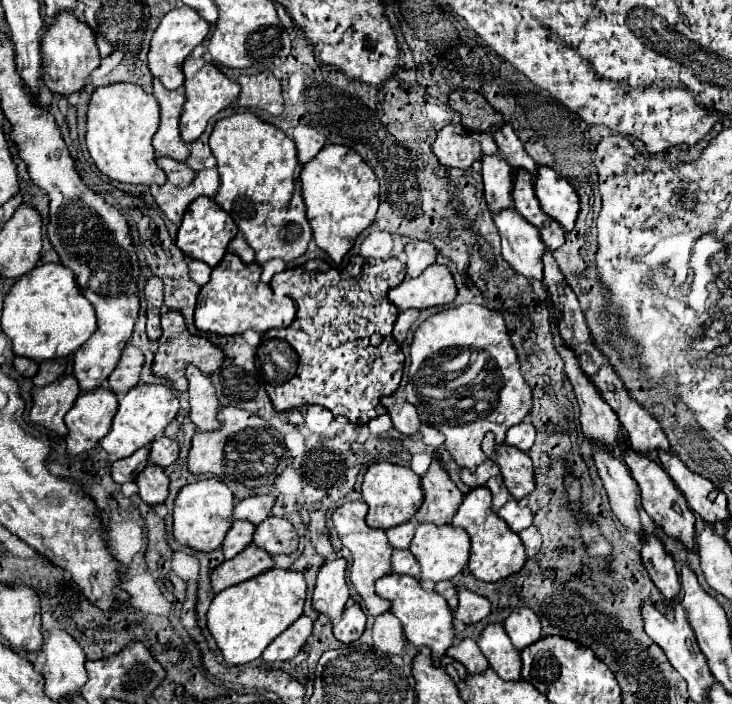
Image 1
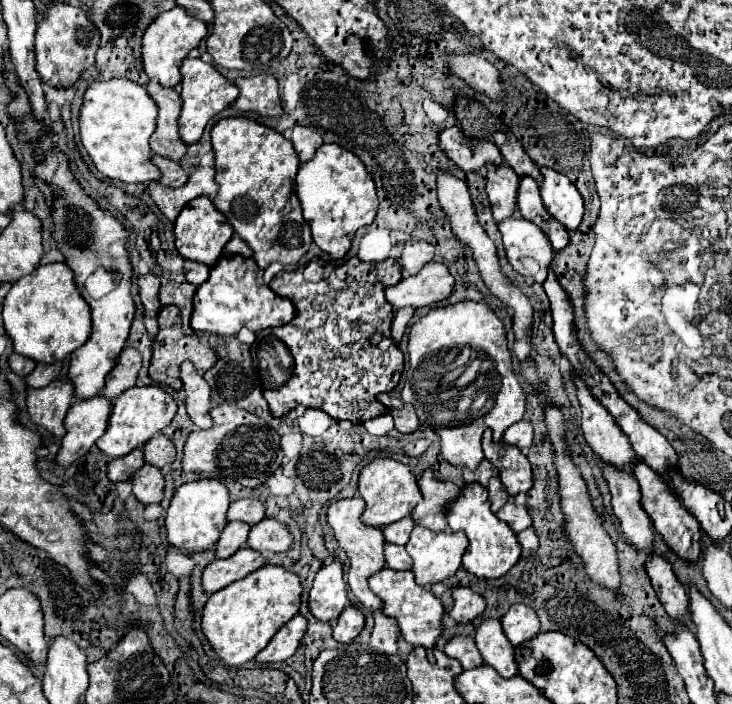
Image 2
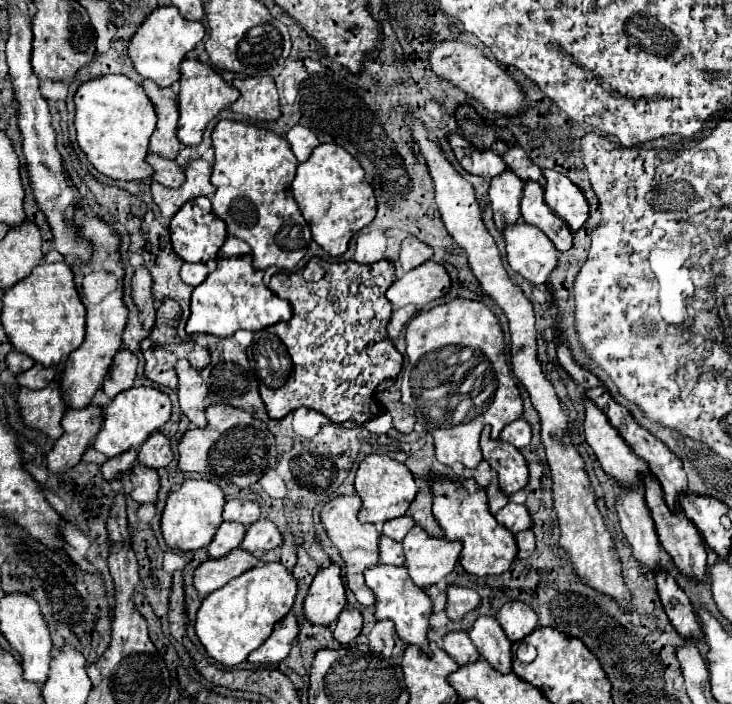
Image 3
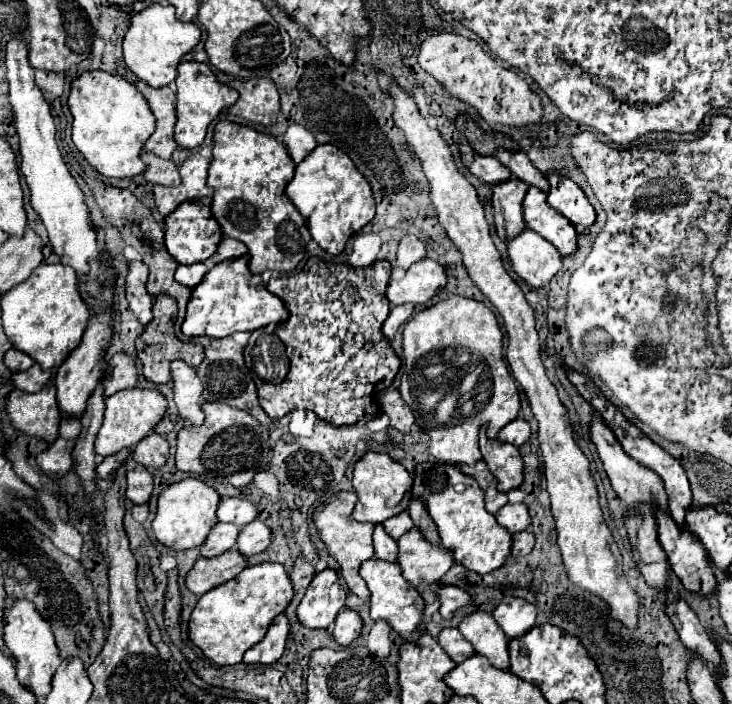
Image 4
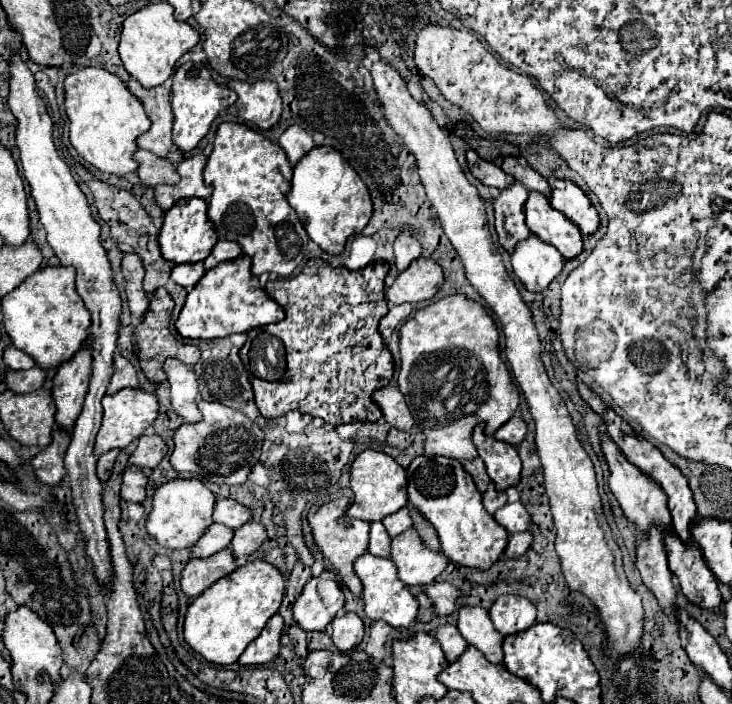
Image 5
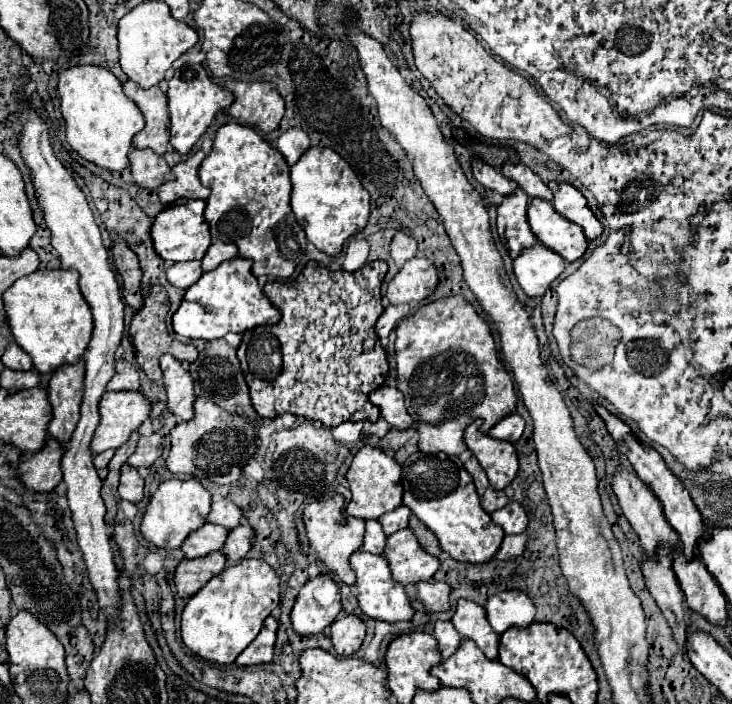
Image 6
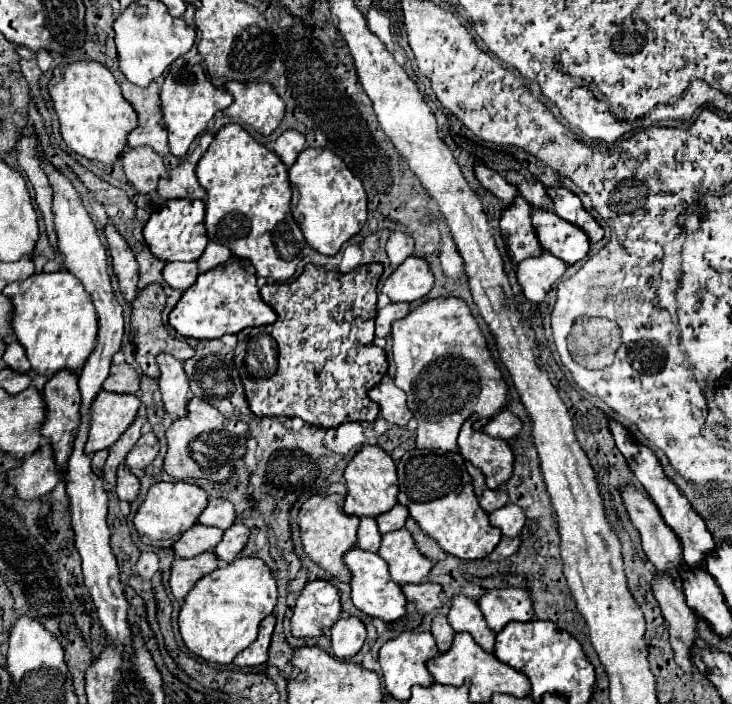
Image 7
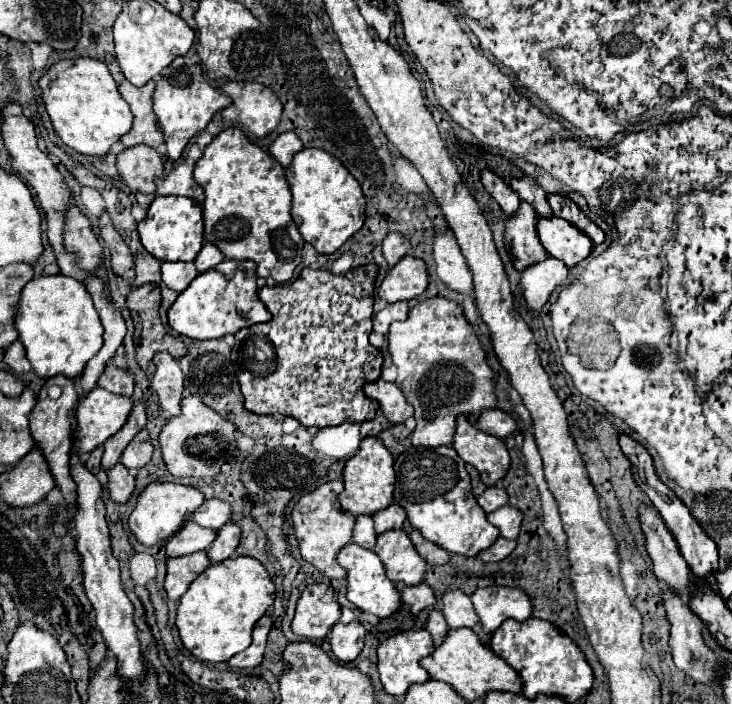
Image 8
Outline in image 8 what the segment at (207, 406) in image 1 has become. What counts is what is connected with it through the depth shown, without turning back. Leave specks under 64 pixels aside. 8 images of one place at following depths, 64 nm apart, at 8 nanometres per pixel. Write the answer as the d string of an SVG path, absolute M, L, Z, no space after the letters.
M168 352L156 354L154 364L156 374L152 378L152 386L160 398L160 406L168 416L178 416L184 392L184 374L180 370L180 364Z

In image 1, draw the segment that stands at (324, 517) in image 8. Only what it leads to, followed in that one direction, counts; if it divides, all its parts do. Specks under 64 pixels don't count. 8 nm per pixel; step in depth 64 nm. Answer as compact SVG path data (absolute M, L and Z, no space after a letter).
M346 502L346 504L342 504L340 508L334 510L332 520L334 520L334 526L336 526L340 538L342 538L342 544L354 556L354 566L352 566L352 572L350 572L352 584L354 584L356 592L362 596L368 612L372 616L380 616L380 614L386 614L388 612L388 600L382 600L376 594L374 582L380 576L386 576L386 574L392 572L392 562L390 562L392 546L390 546L390 542L386 538L386 532L368 528L368 524L366 524L366 512L368 512L368 506L364 502Z

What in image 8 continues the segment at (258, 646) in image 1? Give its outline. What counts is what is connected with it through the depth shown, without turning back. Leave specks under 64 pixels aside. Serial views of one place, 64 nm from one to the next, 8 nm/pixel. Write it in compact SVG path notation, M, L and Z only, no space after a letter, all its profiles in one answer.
M238 556L204 570L180 598L176 626L184 648L204 662L228 662L252 644L254 624L266 614L276 596L274 582L256 558Z

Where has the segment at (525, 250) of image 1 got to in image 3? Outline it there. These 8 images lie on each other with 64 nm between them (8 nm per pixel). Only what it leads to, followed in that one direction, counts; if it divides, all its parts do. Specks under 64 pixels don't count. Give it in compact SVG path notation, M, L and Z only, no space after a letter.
M516 222L504 228L504 240L512 270L534 286L544 284L558 262L558 250L548 236L544 236L536 226Z

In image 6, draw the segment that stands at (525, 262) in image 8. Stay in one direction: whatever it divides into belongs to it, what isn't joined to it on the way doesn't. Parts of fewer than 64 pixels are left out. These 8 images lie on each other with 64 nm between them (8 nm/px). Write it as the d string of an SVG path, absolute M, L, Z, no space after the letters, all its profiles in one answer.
M516 188L516 192L504 196L502 204L498 204L498 236L512 258L536 242L526 220L528 200L528 194Z

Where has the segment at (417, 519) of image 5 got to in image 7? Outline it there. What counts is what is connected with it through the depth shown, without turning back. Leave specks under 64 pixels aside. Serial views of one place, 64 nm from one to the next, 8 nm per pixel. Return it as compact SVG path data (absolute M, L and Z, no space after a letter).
M412 518L406 520L406 528L408 528L408 532L412 534L412 538L416 540L416 546L420 548L420 552L422 552L424 556L428 556L428 558L434 560L434 562L446 558L446 552L436 544L436 540L432 540L428 534L424 534Z

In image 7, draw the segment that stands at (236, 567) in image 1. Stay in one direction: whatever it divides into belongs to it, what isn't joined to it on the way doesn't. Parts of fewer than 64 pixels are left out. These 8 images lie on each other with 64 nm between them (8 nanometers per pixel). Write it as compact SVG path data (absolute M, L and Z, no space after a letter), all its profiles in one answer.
M204 552L196 558L176 558L172 564L170 576L170 590L176 600L184 600L186 594L202 580L206 574L214 572L220 566L214 552Z

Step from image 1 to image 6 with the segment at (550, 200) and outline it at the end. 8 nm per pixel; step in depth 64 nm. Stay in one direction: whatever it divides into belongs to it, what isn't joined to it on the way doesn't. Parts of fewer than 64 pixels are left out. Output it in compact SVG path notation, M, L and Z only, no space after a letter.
M550 182L548 184L554 200L552 206L570 222L578 224L584 230L584 236L594 240L602 234L602 224L598 222L596 214L590 210L588 200L580 194L580 190L576 190L572 184L566 182Z

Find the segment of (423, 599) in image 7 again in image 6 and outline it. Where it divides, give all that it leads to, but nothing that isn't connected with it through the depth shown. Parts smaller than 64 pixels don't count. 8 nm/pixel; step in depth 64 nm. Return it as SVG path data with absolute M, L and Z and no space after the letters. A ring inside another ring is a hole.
M420 582L416 584L418 588L418 598L412 598L412 606L416 610L416 616L420 620L420 624L428 622L428 612L448 612L450 610L450 592L452 588L444 582ZM426 606L426 608L424 608ZM418 612L424 612L424 616L420 616Z

